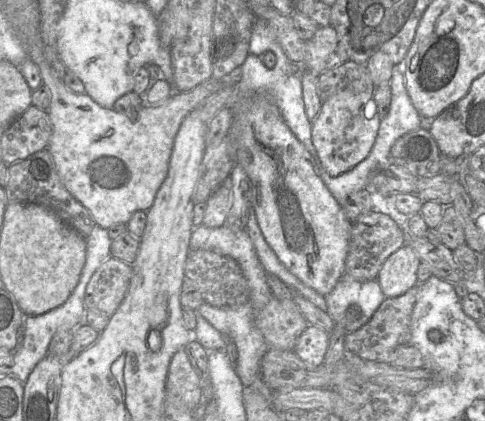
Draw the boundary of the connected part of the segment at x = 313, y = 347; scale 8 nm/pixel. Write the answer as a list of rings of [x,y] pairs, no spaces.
[[[309,324],[298,337],[293,352],[311,367],[318,367],[324,363],[329,343],[329,333]]]

